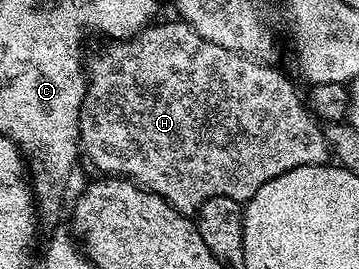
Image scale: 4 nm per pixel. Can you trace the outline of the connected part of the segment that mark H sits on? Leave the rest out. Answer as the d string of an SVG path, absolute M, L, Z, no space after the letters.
M155 22L133 35L131 39L119 39L111 42L110 47L102 51L99 59L89 60L86 72L86 92L80 109L80 129L78 138L81 150L96 166L110 177L130 179L140 187L164 197L179 211L181 215L193 216L204 201L212 197L232 197L239 201L251 199L272 177L280 177L280 173L288 173L297 167L321 167L331 158L330 146L326 144L325 130L319 120L308 110L307 104L294 92L294 83L286 75L277 71L277 66L258 63L246 55L238 55L234 51L224 49L220 45L212 45L200 33L196 33L186 23Z

